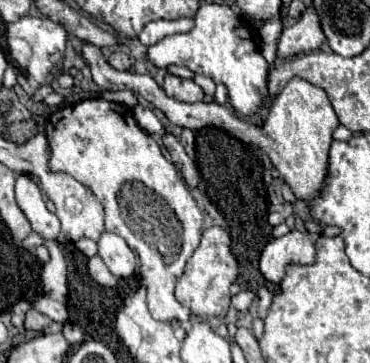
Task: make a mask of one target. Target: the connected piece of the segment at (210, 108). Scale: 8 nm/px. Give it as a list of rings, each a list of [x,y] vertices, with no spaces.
[[[85,43],[83,45],[83,59],[91,67],[93,81],[101,89],[109,91],[121,91],[129,89],[133,93],[143,95],[147,101],[151,101],[157,109],[161,109],[167,119],[179,127],[187,129],[203,129],[203,127],[219,127],[225,129],[229,135],[237,137],[243,143],[251,143],[261,147],[275,169],[281,173],[281,179],[289,183],[297,199],[311,199],[319,195],[319,189],[325,185],[325,175],[327,175],[327,161],[329,161],[329,145],[331,145],[331,133],[337,129],[339,119],[331,107],[331,101],[327,93],[321,87],[311,85],[305,79],[293,77],[283,91],[277,95],[269,116],[265,120],[263,127],[251,127],[249,123],[241,121],[237,115],[233,115],[227,107],[217,105],[217,103],[181,103],[163,93],[163,89],[155,83],[153,77],[149,75],[139,75],[139,73],[129,73],[129,71],[117,71],[113,69],[101,55],[99,47]]]

